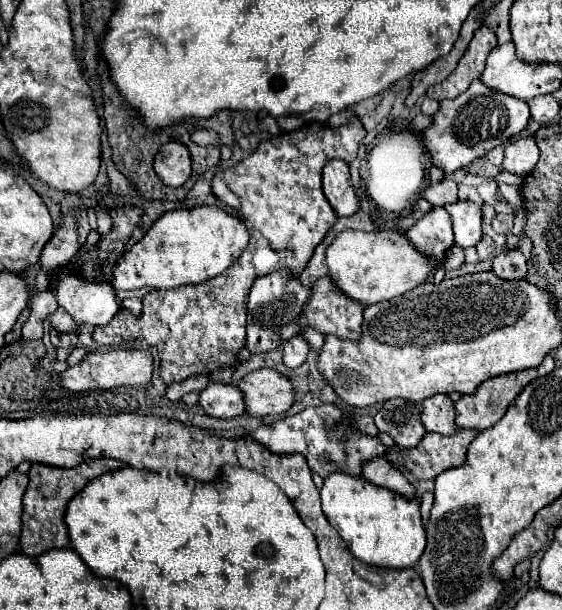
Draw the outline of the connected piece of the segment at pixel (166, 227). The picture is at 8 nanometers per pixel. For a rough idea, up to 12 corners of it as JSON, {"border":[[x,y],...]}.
{"border":[[219,207],[179,209],[113,267],[113,289],[205,283],[249,233]]}

